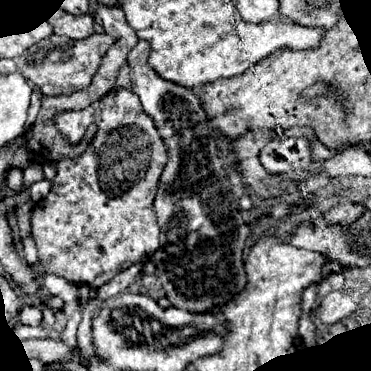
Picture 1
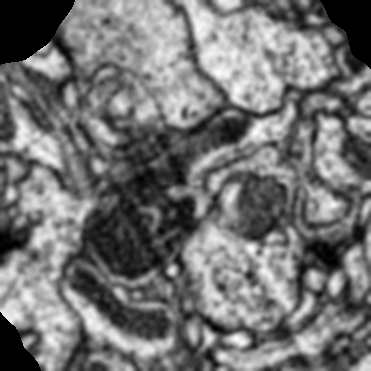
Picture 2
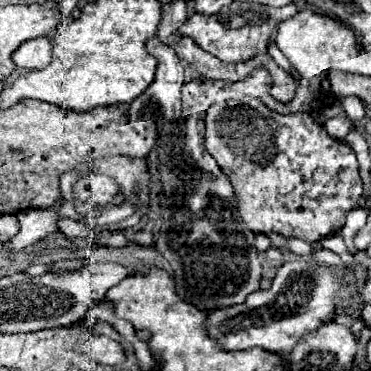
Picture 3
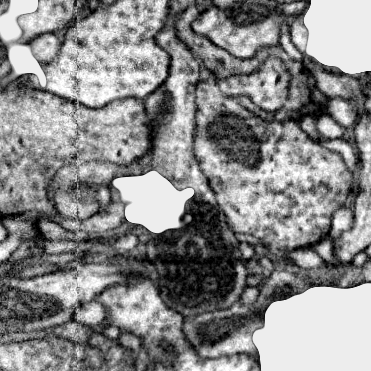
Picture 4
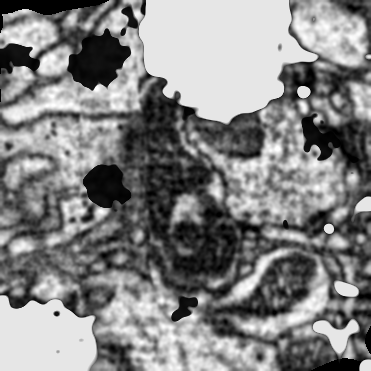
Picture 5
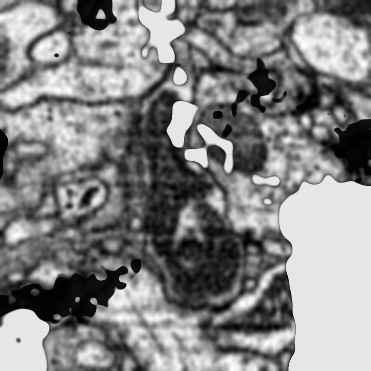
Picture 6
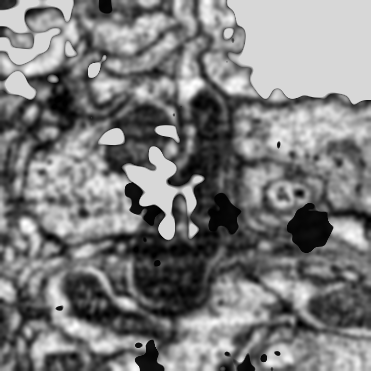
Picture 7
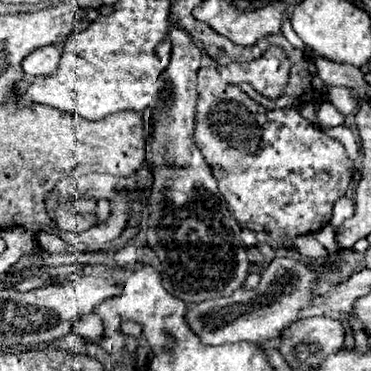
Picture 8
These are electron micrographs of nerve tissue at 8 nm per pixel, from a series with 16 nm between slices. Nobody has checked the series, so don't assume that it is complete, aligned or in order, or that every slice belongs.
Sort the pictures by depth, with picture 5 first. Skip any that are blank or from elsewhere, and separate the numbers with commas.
5, 6, 1, 7, 3, 2, 8, 4

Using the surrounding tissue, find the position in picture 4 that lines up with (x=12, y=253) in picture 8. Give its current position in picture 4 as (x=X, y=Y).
(x=13, y=241)

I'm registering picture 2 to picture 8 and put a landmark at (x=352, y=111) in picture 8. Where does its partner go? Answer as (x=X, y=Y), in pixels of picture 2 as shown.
(x=333, y=297)

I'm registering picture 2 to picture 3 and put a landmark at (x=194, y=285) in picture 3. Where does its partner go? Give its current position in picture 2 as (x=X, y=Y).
(x=103, y=232)

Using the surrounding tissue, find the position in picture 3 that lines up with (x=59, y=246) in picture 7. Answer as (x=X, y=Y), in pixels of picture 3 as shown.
(x=325, y=241)

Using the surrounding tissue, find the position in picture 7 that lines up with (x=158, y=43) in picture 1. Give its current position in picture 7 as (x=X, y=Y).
(x=215, y=44)

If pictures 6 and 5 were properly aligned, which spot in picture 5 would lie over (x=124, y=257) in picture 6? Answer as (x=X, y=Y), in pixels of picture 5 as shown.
(x=127, y=271)

